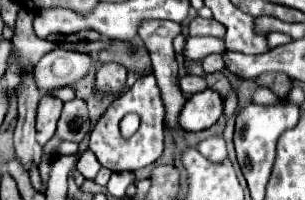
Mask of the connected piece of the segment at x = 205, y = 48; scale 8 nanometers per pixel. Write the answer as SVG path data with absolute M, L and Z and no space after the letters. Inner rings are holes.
M189 37L183 51L183 55L193 61L199 61L211 53L225 53L225 41L217 37Z

